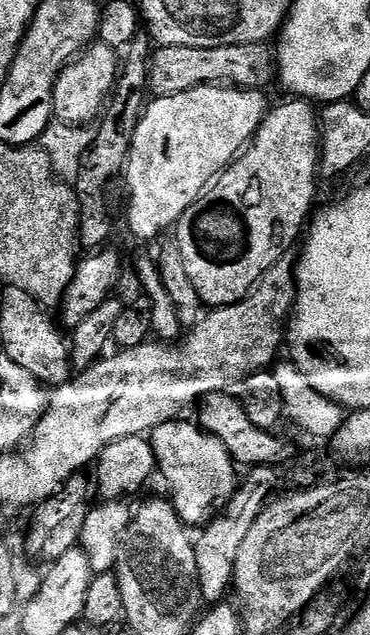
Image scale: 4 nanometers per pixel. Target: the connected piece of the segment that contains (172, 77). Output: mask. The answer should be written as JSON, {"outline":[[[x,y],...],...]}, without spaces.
{"outline":[[[268,42],[226,44],[222,48],[160,46],[151,55],[148,67],[150,90],[157,98],[178,96],[178,92],[190,92],[190,88],[199,86],[234,86],[238,90],[263,91],[276,77],[276,52]]]}

